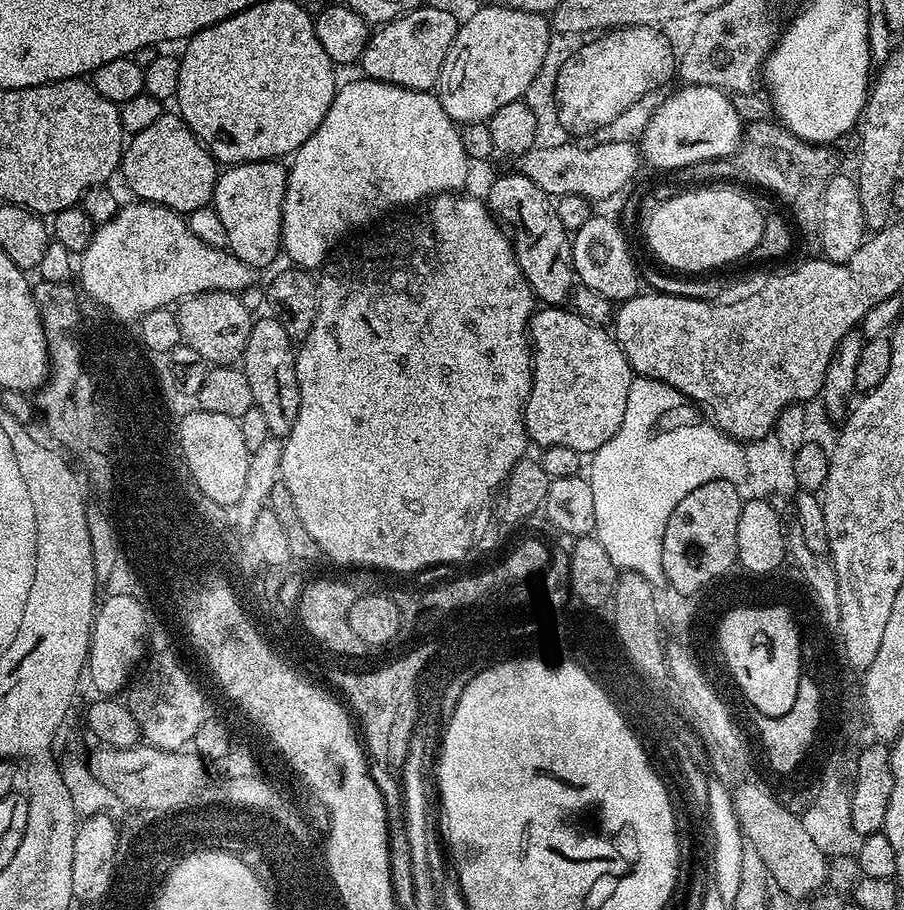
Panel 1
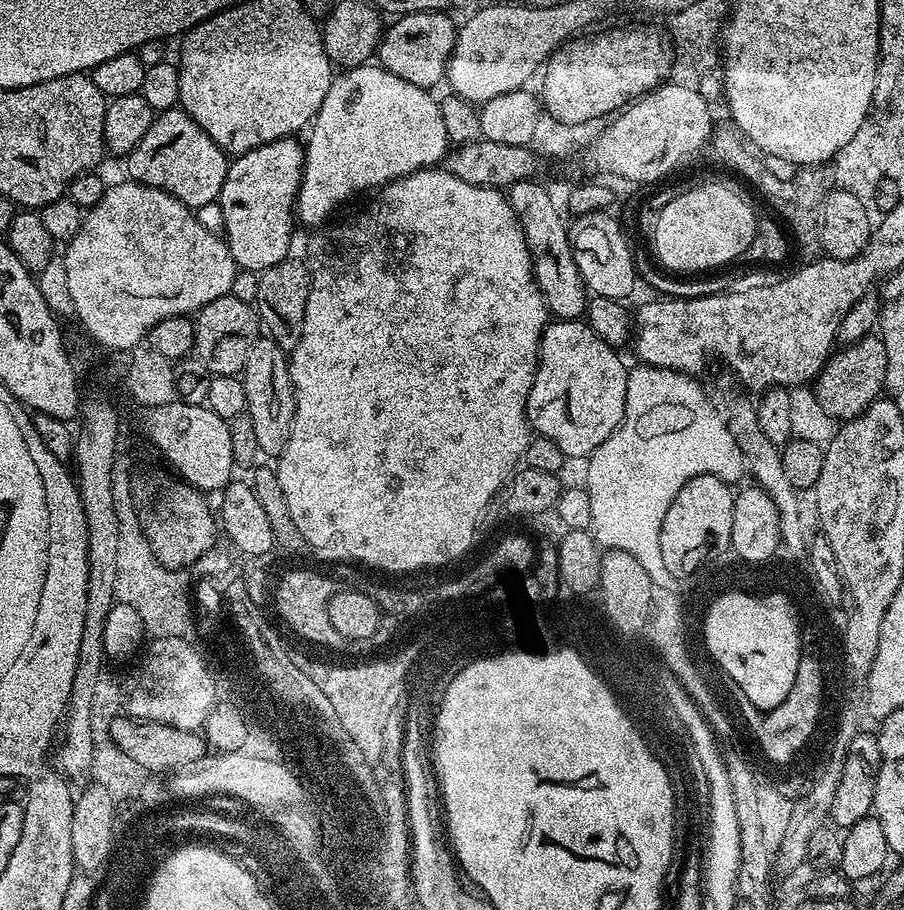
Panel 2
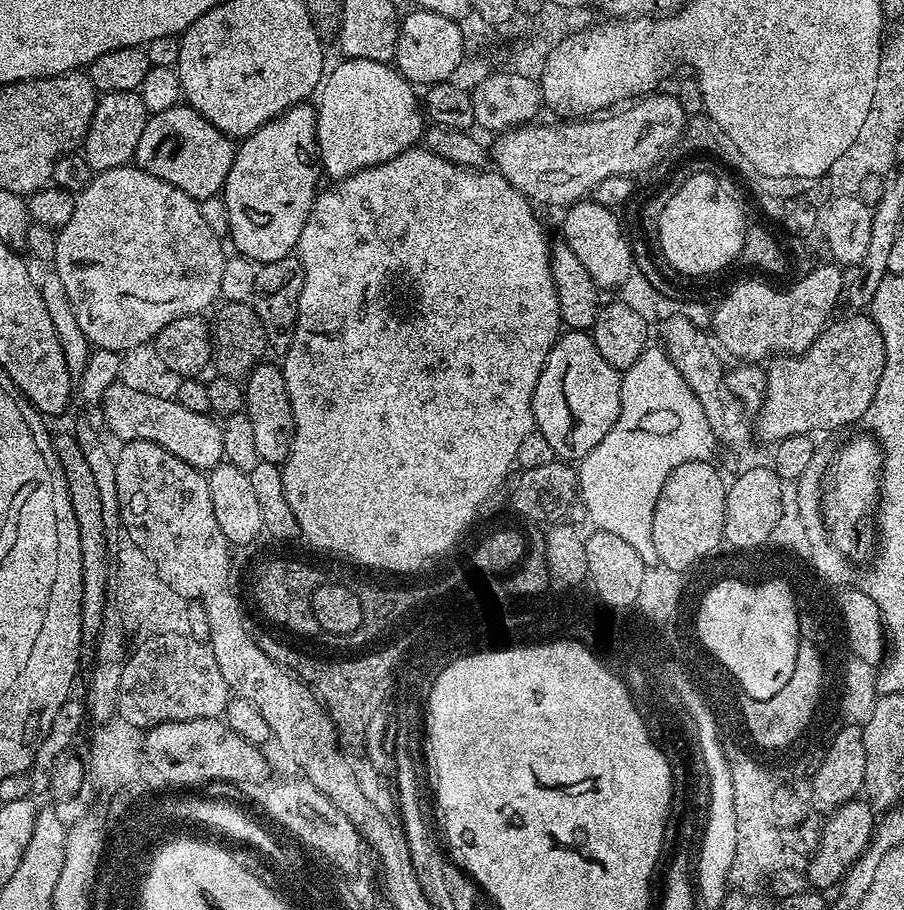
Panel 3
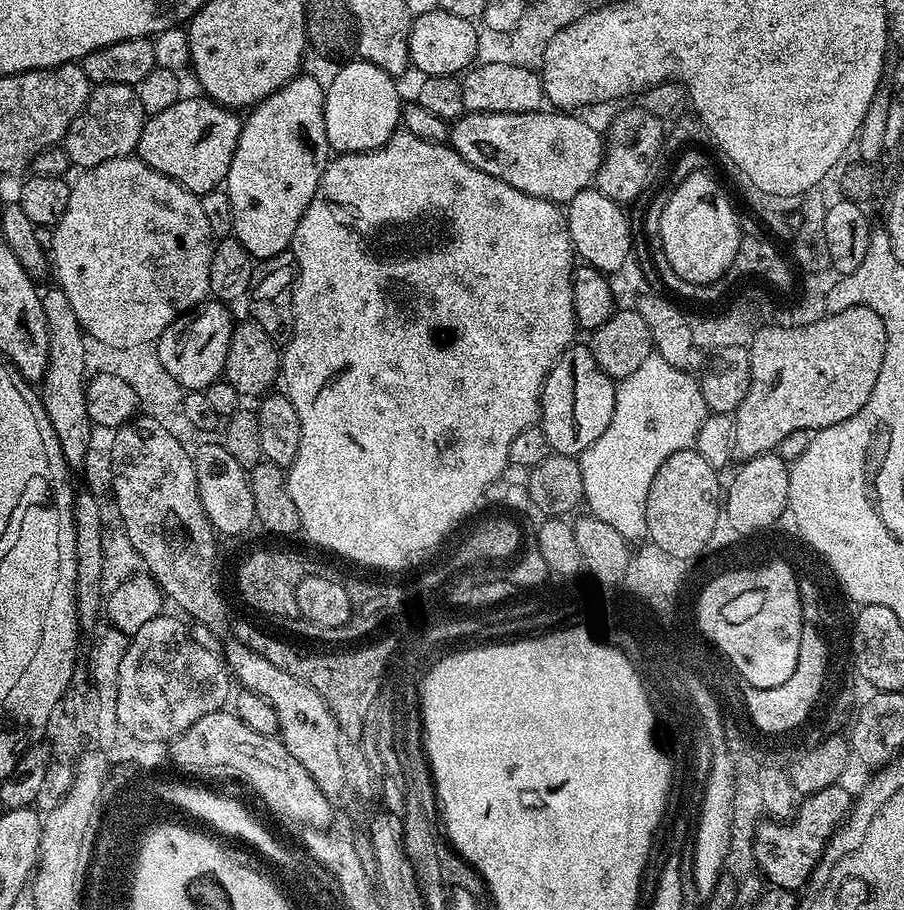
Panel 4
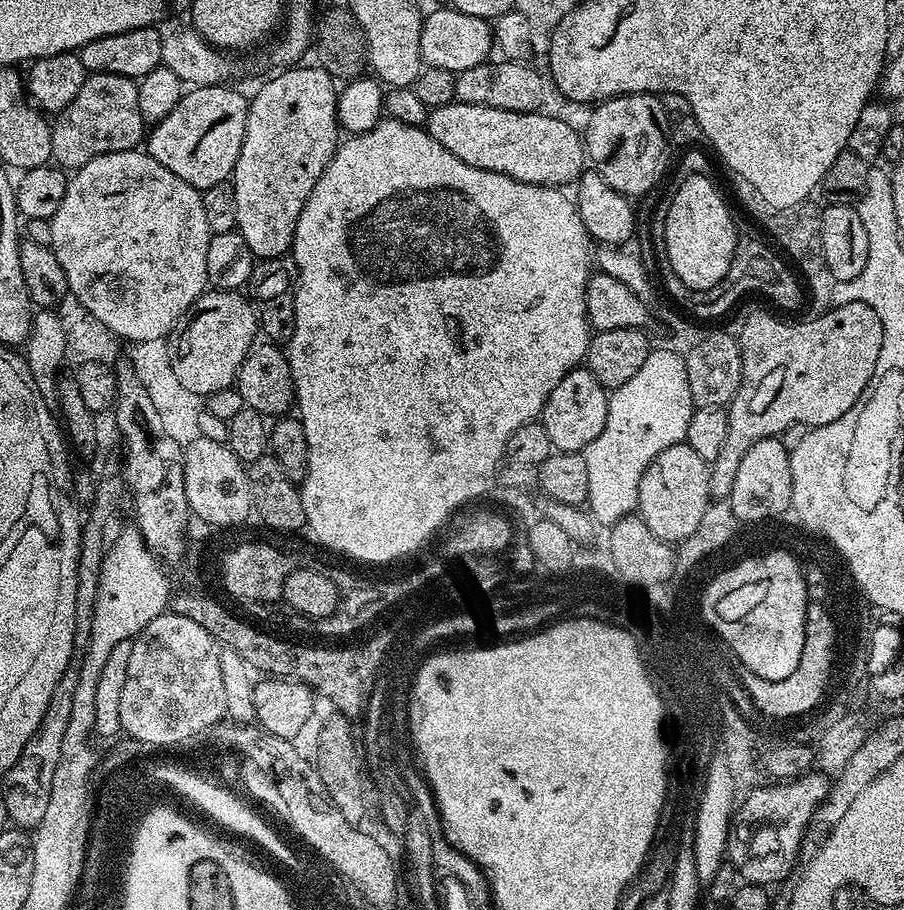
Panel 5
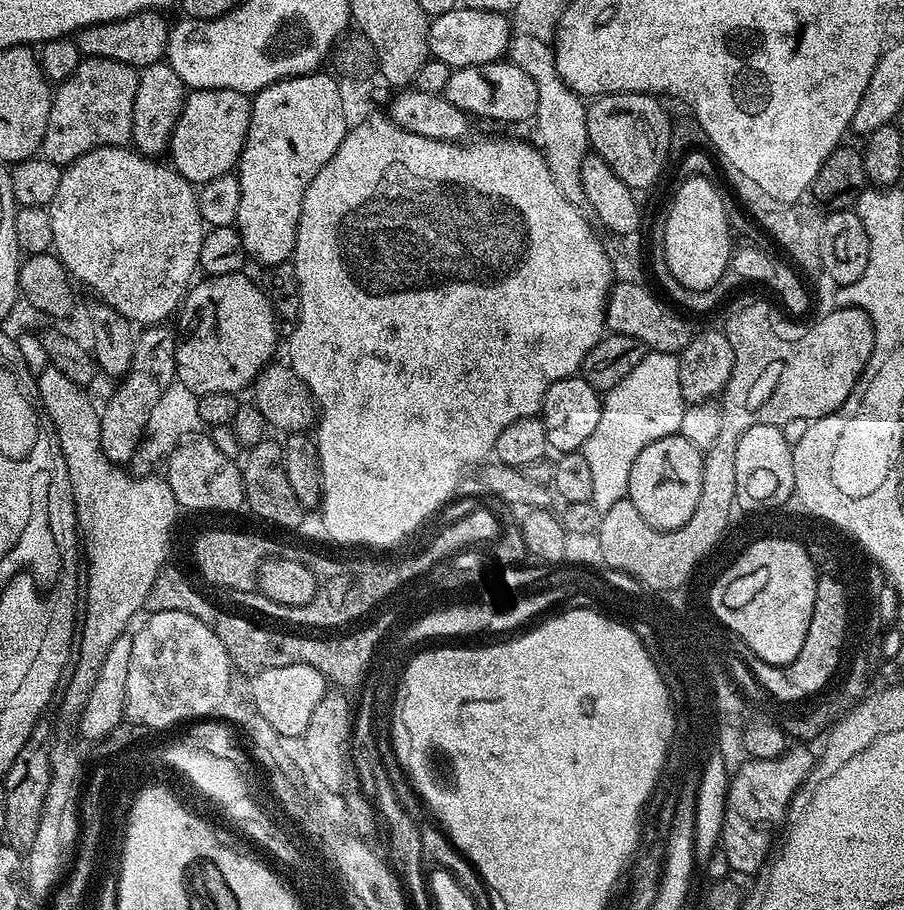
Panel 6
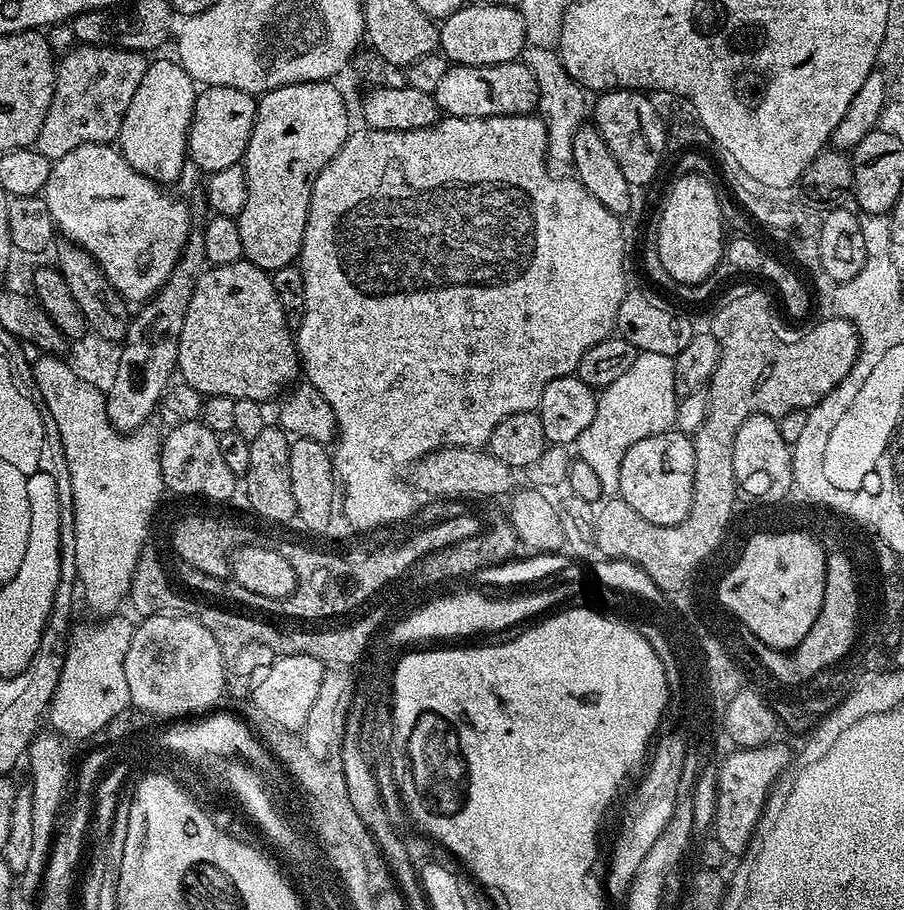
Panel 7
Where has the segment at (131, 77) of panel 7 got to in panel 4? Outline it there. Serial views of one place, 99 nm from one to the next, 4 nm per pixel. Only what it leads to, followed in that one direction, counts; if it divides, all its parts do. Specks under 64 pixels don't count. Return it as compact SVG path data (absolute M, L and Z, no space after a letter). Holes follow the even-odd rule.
M98 84L88 95L86 106L74 118L62 141L69 165L87 170L114 158L133 155L142 134L146 113L135 87L130 84Z

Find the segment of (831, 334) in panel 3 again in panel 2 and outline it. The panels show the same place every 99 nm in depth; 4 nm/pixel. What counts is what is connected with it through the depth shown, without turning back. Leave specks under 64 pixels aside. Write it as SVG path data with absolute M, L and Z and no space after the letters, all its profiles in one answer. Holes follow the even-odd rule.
M871 334L854 344L833 351L816 377L814 389L826 414L832 416L836 422L845 422L863 414L875 400L881 399L886 388L885 378L886 346L879 335Z

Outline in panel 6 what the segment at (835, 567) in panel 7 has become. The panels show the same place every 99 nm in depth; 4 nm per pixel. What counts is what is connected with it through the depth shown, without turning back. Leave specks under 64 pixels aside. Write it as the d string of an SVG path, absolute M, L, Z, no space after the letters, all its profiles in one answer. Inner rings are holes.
M824 574L816 581L814 590L814 614L810 618L810 630L806 630L806 642L802 642L802 650L798 654L800 660L786 665L771 664L763 659L751 659L752 667L760 680L764 681L768 696L776 692L776 696L784 700L785 705L795 704L798 700L806 700L809 696L828 687L841 668L836 665L836 654L840 648L841 632L850 627L850 613L846 606L846 588L835 575Z

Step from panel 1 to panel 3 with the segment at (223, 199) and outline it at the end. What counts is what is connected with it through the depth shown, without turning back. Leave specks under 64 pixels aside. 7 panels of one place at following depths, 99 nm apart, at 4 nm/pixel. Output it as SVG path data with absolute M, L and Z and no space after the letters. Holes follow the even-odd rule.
M311 103L295 104L281 116L275 116L254 134L243 137L224 183L223 198L230 214L228 236L239 255L250 258L258 266L278 262L293 255L302 226L310 218L312 204L318 195L316 183L322 180L320 150L316 146L316 109Z

